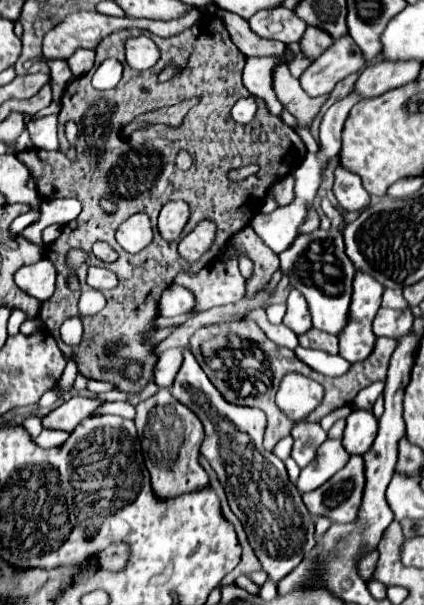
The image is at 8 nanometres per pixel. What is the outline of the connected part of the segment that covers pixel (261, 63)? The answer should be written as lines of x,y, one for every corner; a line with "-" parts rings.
286,47
280,57
248,57
244,67
244,87
250,95
264,99
272,115
280,115
282,103
274,93
274,69
278,63
290,63
294,53

